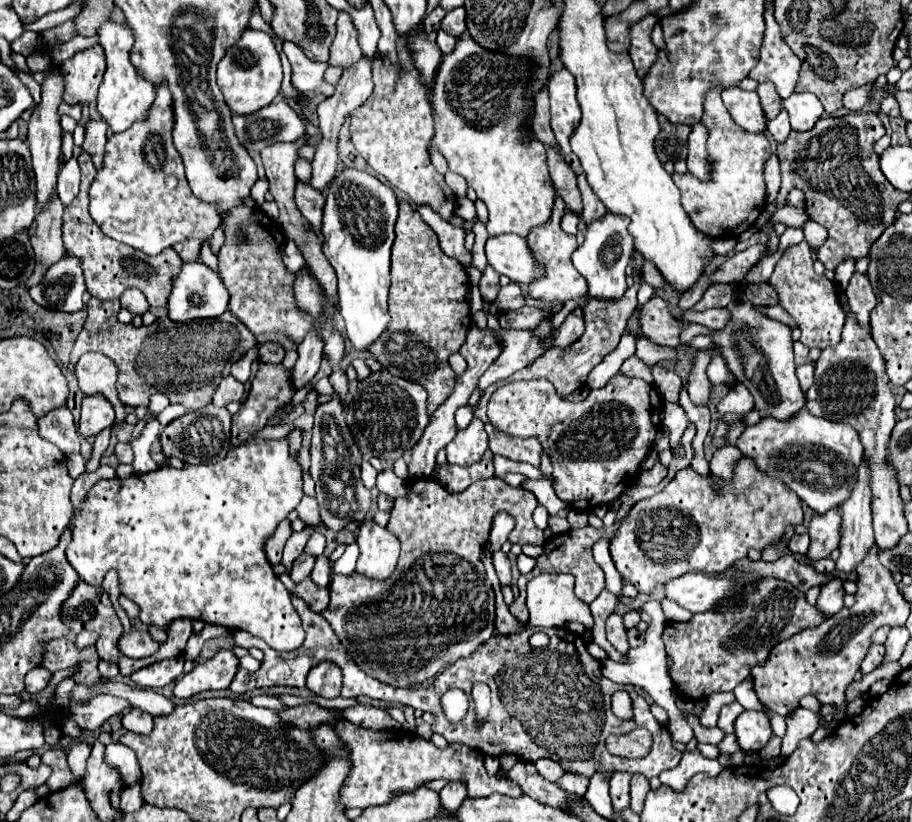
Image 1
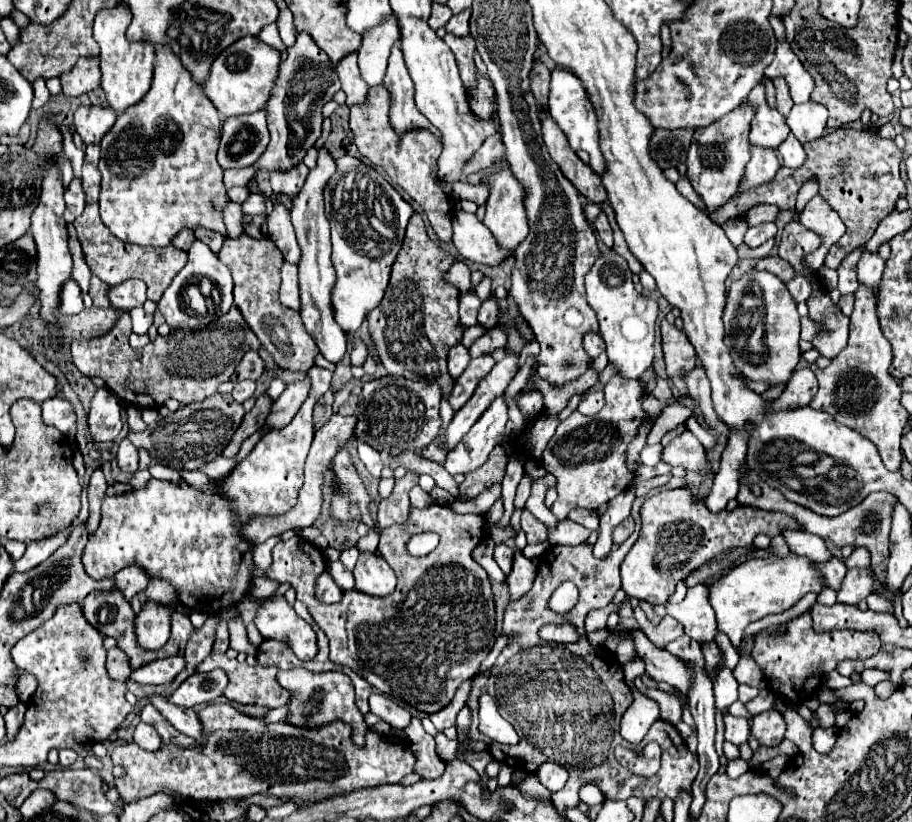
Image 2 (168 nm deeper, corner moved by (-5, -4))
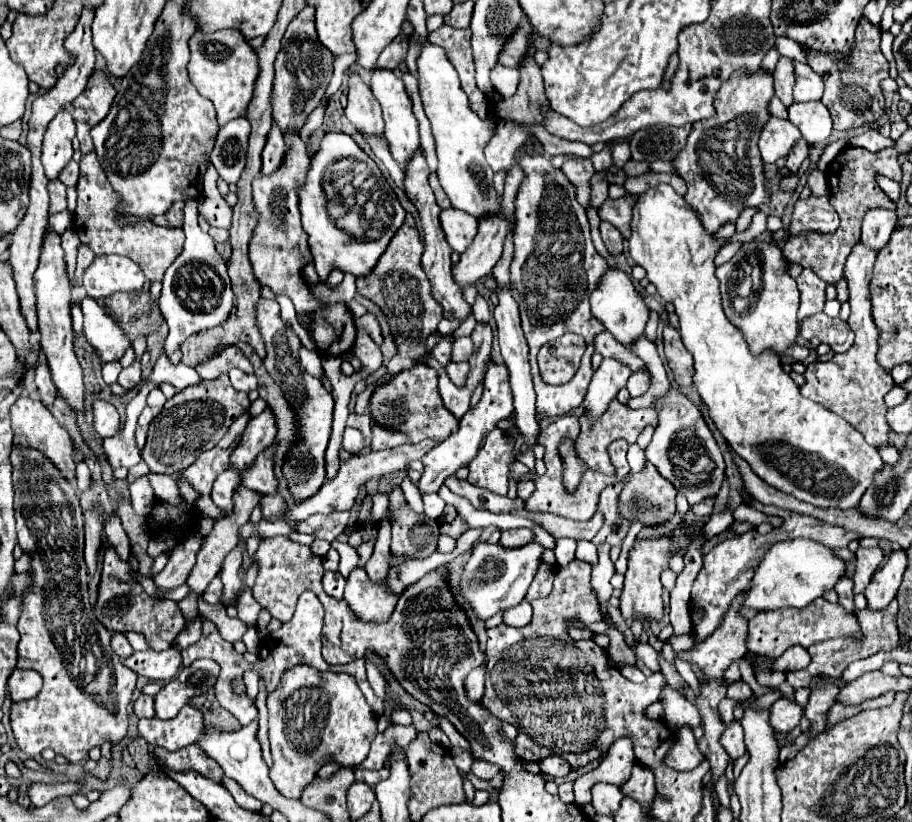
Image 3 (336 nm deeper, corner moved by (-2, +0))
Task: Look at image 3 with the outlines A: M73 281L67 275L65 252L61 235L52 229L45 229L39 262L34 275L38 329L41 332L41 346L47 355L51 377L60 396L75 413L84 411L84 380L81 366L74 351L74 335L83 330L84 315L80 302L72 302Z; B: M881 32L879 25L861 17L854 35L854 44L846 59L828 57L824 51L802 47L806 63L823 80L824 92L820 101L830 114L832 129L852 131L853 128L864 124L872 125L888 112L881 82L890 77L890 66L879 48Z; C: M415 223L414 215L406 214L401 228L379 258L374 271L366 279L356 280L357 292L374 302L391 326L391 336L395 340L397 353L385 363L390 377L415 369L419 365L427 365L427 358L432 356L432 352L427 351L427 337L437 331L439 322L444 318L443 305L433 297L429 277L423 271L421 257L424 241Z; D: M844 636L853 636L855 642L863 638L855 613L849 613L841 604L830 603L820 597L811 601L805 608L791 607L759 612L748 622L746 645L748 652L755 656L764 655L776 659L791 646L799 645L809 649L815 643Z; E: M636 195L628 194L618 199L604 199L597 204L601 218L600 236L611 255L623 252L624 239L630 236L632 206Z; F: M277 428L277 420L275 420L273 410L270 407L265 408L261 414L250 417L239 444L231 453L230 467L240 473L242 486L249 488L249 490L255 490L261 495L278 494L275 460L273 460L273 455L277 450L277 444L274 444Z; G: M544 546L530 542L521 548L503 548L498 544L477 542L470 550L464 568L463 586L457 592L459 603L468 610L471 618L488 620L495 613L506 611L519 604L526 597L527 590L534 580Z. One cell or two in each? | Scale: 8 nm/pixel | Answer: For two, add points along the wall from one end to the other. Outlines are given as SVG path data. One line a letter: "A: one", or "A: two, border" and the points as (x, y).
A: two, border (73, 302), (70, 305), (69, 313), (71, 326), (76, 332)
B: one
C: one
D: one
E: two, border (601, 220), (608, 221), (624, 238)
F: two, border (273, 444), (267, 445), (241, 473)
G: one

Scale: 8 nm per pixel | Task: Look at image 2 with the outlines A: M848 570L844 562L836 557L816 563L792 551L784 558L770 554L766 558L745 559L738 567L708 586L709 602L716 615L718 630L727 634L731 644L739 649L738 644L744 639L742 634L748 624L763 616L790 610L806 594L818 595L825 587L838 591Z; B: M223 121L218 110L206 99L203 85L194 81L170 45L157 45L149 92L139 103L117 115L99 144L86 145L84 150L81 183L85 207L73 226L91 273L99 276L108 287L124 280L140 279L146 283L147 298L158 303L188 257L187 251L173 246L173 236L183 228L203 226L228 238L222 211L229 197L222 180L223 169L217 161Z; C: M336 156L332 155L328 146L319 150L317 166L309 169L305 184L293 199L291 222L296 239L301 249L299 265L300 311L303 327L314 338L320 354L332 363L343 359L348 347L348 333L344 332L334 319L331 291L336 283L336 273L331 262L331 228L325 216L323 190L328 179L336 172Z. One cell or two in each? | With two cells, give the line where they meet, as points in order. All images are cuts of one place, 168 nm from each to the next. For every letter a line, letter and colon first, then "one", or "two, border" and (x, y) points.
A: two, border (817, 563), (814, 566), (823, 576), (825, 586)
B: two, border (99, 144), (98, 213), (101, 222), (113, 235), (126, 242), (140, 246), (171, 243)
C: one

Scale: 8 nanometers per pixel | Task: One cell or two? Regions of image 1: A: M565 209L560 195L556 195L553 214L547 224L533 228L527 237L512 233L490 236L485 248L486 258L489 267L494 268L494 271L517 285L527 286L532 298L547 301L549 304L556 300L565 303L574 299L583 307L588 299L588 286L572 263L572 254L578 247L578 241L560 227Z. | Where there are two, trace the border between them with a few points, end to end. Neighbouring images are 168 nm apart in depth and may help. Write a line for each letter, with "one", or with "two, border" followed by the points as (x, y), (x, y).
A: two, border (527, 237), (526, 240), (530, 249), (545, 268), (544, 273), (534, 279), (528, 286)

